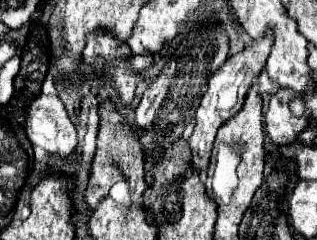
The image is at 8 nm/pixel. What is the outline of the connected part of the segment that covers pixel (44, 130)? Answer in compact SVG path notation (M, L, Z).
M39 95L25 109L25 133L47 153L67 157L77 147L77 131L57 95Z

